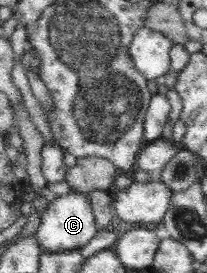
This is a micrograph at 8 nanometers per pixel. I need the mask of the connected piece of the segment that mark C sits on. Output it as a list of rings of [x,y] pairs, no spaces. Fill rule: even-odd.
[[[70,190],[54,199],[41,214],[41,224],[35,233],[36,241],[46,253],[66,253],[66,251],[82,250],[97,236],[99,226],[90,205],[89,194]]]

